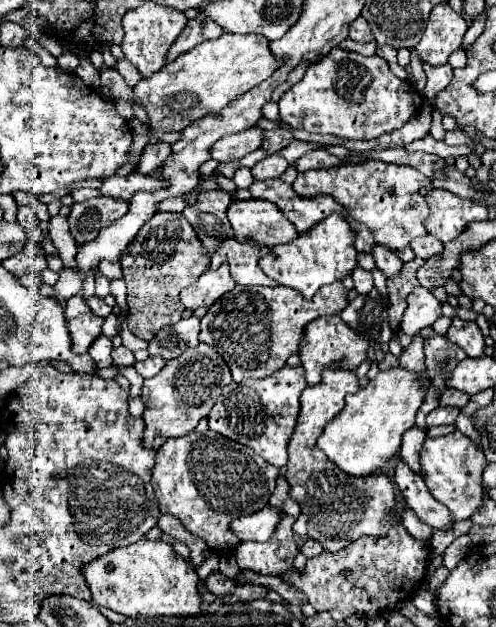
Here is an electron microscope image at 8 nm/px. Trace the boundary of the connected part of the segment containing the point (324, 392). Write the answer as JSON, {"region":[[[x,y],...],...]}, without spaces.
{"region":[[[326,368],[322,382],[308,386],[300,396],[300,416],[294,434],[288,442],[288,470],[286,480],[290,484],[290,496],[298,502],[302,514],[308,516],[308,538],[326,540],[346,540],[354,542],[362,536],[386,536],[386,532],[400,520],[396,512],[396,490],[392,480],[374,472],[370,476],[348,476],[334,462],[328,462],[326,454],[316,448],[318,432],[344,408],[346,394],[358,392],[358,378],[354,372]]]}

